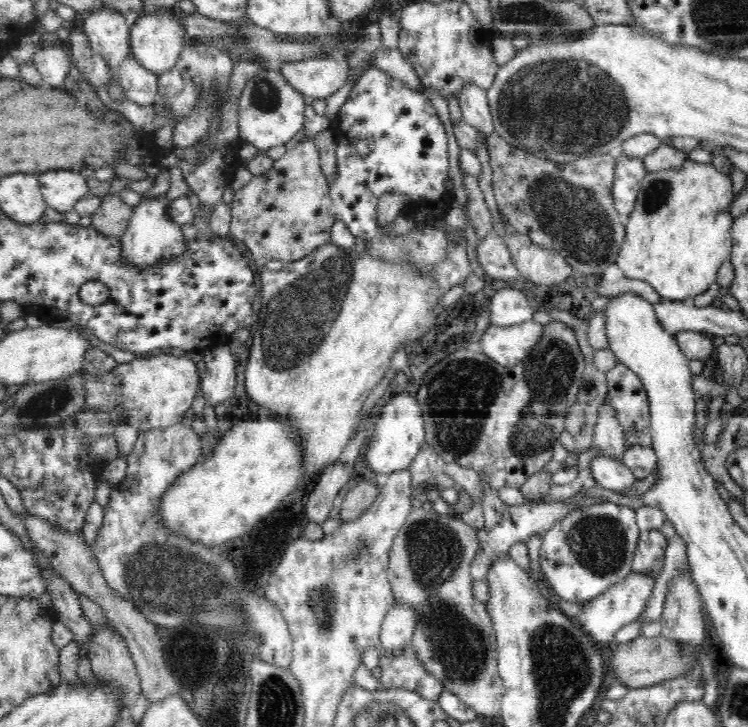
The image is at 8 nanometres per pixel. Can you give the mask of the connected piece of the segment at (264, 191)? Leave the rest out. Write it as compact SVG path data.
M314 138L290 145L286 154L274 160L268 171L259 176L254 175L246 185L235 192L230 203L230 240L248 250L260 268L270 260L281 260L285 264L304 258L319 246L331 243L331 230L336 217L334 212L330 211L332 199L328 196L328 188Z

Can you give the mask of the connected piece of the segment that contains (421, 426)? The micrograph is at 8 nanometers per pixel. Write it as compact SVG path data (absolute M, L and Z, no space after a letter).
M408 392L393 394L381 409L381 415L374 429L374 436L366 452L366 463L380 479L398 470L408 469L418 452L425 445L425 424L422 407L416 394Z

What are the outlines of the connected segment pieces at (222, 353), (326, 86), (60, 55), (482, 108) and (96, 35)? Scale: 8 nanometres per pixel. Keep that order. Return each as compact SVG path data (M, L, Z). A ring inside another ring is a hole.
M228 345L204 351L206 373L201 376L201 390L205 402L218 406L233 397L236 388L236 360Z
M339 57L282 62L277 70L295 90L309 100L327 99L348 80L348 61Z
M44 46L34 53L32 60L44 82L60 86L70 71L71 61L70 51L64 46Z
M466 83L463 87L458 98L461 115L466 123L472 125L478 132L484 133L488 138L495 127L487 100L487 90L479 88L474 83Z
M100 9L92 11L86 18L83 32L89 39L90 47L94 53L99 54L110 67L117 68L121 62L131 53L130 28L122 13L112 9Z

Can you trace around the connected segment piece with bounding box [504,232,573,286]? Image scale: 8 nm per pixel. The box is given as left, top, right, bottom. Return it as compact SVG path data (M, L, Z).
M518 232L505 236L504 243L511 261L527 282L548 286L572 279L573 268L559 252L542 248Z

